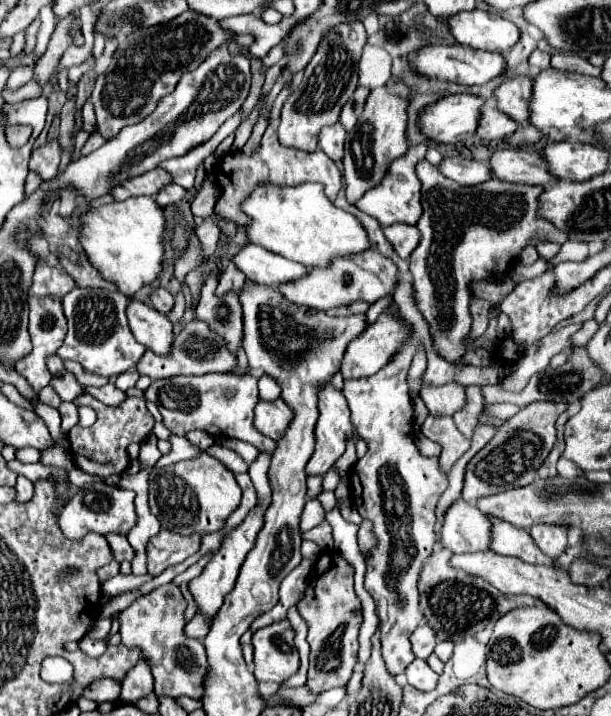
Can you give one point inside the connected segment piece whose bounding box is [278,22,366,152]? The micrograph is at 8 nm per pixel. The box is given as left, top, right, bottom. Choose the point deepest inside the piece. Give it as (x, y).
(329, 81)

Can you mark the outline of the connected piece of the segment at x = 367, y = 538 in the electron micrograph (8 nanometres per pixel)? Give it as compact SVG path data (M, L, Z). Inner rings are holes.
M364 520L360 524L360 530L358 530L358 544L360 544L360 552L364 558L368 558L370 554L370 548L376 546L376 536L372 534L372 522Z

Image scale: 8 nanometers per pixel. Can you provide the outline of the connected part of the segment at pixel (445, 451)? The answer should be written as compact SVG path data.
M428 416L426 422L422 424L422 434L428 436L430 440L438 442L442 446L442 454L440 454L440 470L446 474L452 464L468 450L470 440L464 438L458 428L454 426L454 420L448 416L444 418L434 418Z

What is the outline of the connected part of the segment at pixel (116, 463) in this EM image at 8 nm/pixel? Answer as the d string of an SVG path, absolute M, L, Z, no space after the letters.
M82 394L80 398L76 398L76 404L78 406L90 406L96 412L98 418L90 428L72 428L68 432L70 452L78 460L89 463L90 461L97 462L98 476L122 474L130 464L130 458L126 454L126 446L130 442L142 442L154 428L154 418L148 412L144 400L142 398L126 398L120 406L106 406L106 404L98 402L96 398L92 398L88 394Z

